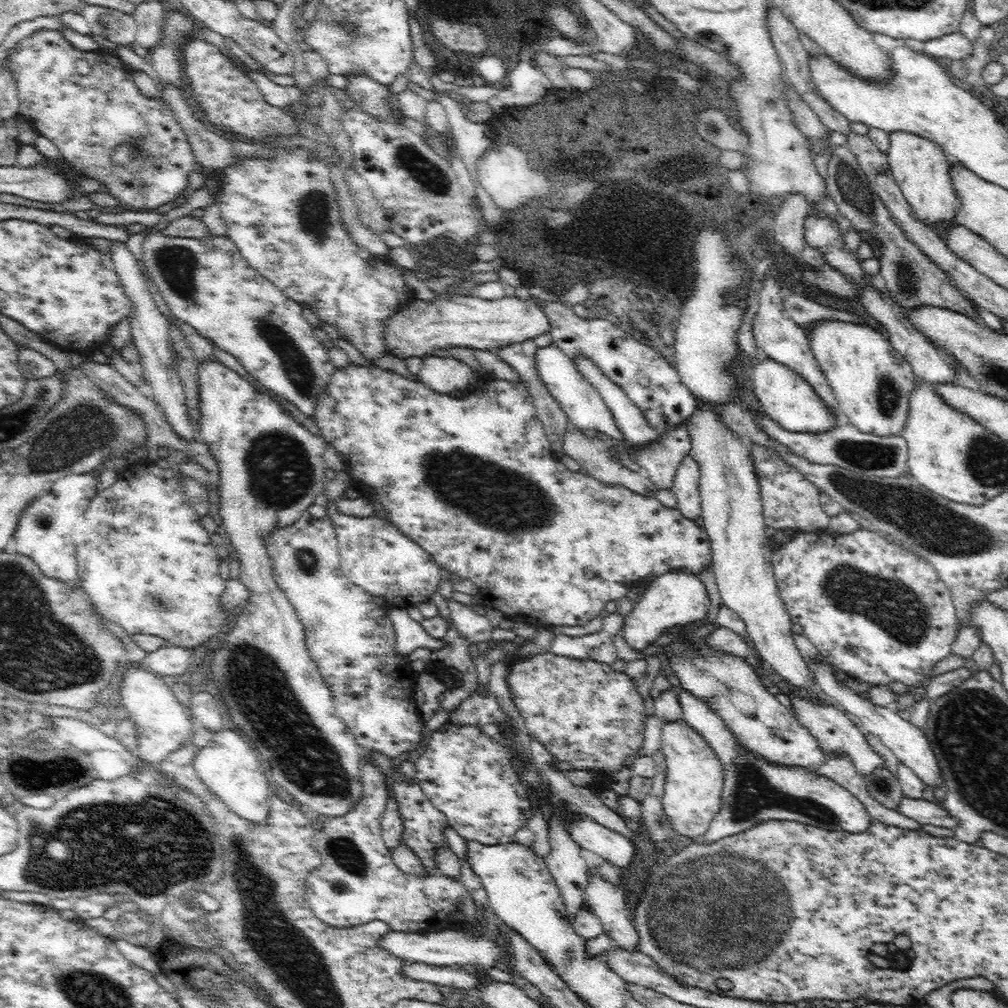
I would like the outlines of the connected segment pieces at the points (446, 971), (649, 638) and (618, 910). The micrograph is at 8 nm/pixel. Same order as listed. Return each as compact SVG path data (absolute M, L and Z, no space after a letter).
M408 962L404 966L404 973L414 977L415 980L431 981L432 984L452 986L452 988L474 988L481 981L474 971L458 966L432 966L431 964L420 964Z
M689 572L666 573L658 576L652 582L652 588L646 590L644 598L634 604L632 614L624 620L622 634L626 642L635 650L644 651L647 646L668 629L678 625L686 625L695 621L702 621L709 611L709 599L706 586L700 578Z
M588 868L588 884L584 890L586 906L597 916L603 930L619 948L638 952L638 931L632 925L624 894L618 885L604 879L596 868Z

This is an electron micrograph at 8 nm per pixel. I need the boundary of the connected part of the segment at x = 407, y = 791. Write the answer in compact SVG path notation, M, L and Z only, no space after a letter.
M376 750L376 752L372 752L370 756L372 756L374 762L386 772L388 784L392 786L394 796L396 796L396 800L398 800L398 804L400 804L400 812L402 812L402 816L404 816L404 826L406 826L406 830L404 830L404 834L402 834L402 840L408 844L408 848L412 850L413 856L415 856L417 862L421 864L421 870L430 872L438 871L434 858L436 858L436 850L438 850L440 846L447 846L445 832L442 832L442 830L446 830L449 827L446 815L440 812L439 809L431 803L431 800L424 794L421 786L410 786L408 782L402 780L400 774L392 772L390 757L388 757L386 753Z

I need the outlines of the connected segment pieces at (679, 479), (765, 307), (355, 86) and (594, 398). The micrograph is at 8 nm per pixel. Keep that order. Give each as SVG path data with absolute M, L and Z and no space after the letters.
M684 456L672 480L671 491L677 498L677 508L686 518L698 518L702 514L700 499L700 467L690 456Z
M766 283L764 288L761 288L760 308L758 312L751 316L751 334L753 342L762 350L762 355L765 358L776 360L780 364L789 366L795 370L805 381L808 381L825 403L830 407L830 411L834 413L839 424L847 421L847 418L837 408L837 404L831 394L831 390L827 386L827 382L823 378L823 374L819 370L814 357L808 348L808 343L805 342L804 329L794 321L786 318L782 313L781 297L783 290L776 287L776 283Z
M352 74L347 78L345 92L350 101L356 103L356 108L364 110L364 113L374 114L380 120L391 121L394 125L404 125L404 115L396 94L388 89L388 85L379 84L364 74Z
M556 344L551 347L538 347L537 351L537 369L540 373L540 379L552 396L558 401L562 410L568 415L568 420L573 428L579 430L591 430L591 432L601 432L614 440L624 442L624 435L618 429L614 415L604 403L604 399L598 393L598 390L586 380L586 377L574 367L572 358L566 355Z

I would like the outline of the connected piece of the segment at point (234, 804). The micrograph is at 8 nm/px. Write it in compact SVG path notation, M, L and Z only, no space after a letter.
M224 730L220 734L212 736L210 746L200 750L194 756L194 768L202 779L202 782L220 799L228 808L240 817L247 817L247 820L257 820L265 816L267 804L265 794L272 786L270 780L262 768L260 762L252 750L252 746L246 744L238 734L232 730Z

